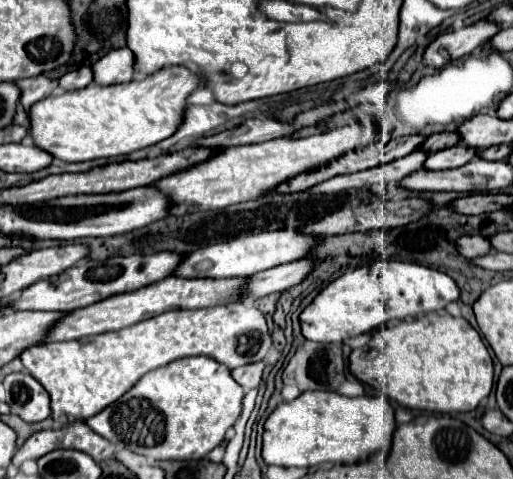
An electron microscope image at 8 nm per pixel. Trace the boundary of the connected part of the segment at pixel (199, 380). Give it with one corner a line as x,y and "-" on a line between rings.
205,356
181,358
169,362
167,366
147,372
127,394
121,396
121,400
111,404
111,408
99,412
99,416
87,420
87,424
99,436
135,454
151,456
155,460
199,460
223,442
225,432
239,418
241,398
243,398
243,388
239,388
239,384
233,380
227,366

